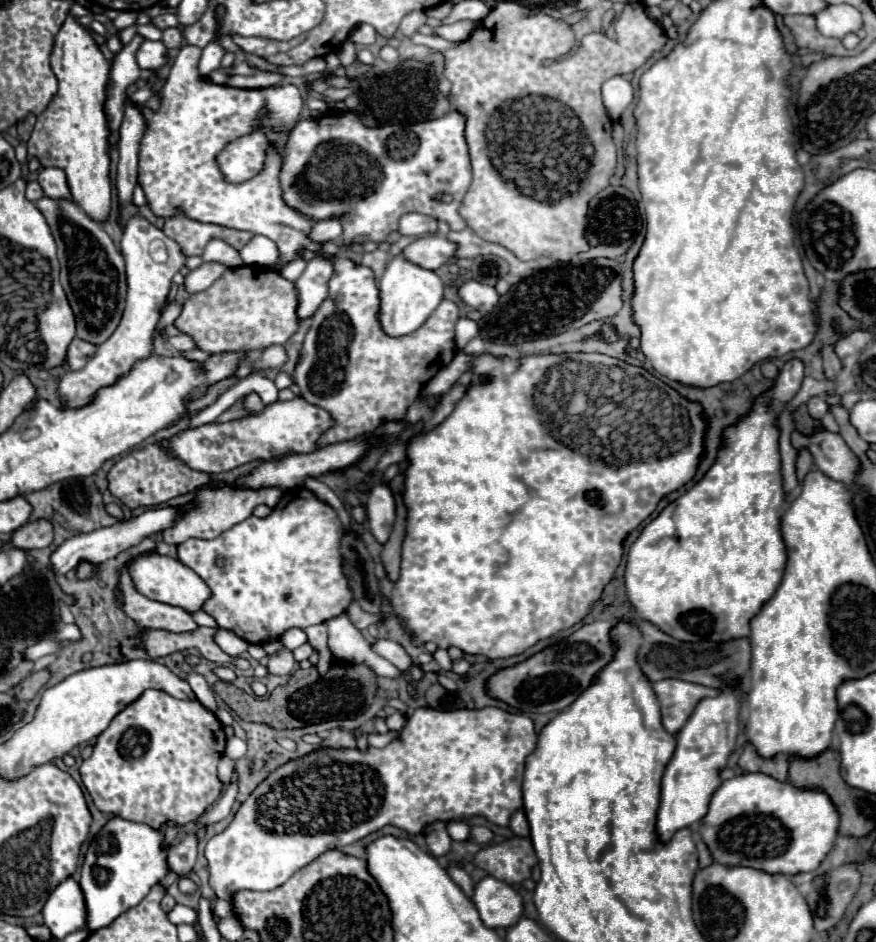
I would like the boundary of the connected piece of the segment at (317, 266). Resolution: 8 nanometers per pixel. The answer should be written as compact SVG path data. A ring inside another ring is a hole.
M316 257L308 261L308 267L296 281L298 287L298 317L310 317L318 305L328 297L328 281L334 275L334 265L330 265L328 257Z

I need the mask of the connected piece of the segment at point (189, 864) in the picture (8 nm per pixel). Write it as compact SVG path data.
M188 833L184 841L170 847L168 865L179 877L179 889L182 893L194 893L196 883L188 877L196 861L196 833Z

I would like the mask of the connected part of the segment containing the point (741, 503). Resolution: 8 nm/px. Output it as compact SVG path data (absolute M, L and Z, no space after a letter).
M790 359L786 361L786 365L782 367L778 379L774 381L774 387L764 391L762 395L758 395L748 411L748 415L740 417L736 425L730 425L722 431L722 443L718 447L718 455L716 461L712 463L712 467L706 471L706 475L692 487L688 489L684 495L680 495L674 503L668 503L658 517L654 517L640 533L640 537L632 543L630 551L628 551L628 561L626 561L626 571L624 571L624 579L626 579L626 591L628 591L628 599L636 611L636 615L644 621L654 623L658 629L662 629L664 633L680 639L680 641L700 641L700 639L712 639L712 641L730 641L730 639L740 639L740 637L748 637L750 633L750 619L754 617L754 613L758 613L758 609L774 595L776 587L782 581L782 573L786 567L786 545L782 541L782 533L780 533L780 507L784 505L784 489L782 489L782 475L780 475L780 449L778 449L778 437L780 437L780 429L776 425L780 409L796 395L796 391L800 389L804 379L804 365L798 359Z

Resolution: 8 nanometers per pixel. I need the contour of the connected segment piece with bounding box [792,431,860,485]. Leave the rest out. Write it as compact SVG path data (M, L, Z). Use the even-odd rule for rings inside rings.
M802 433L792 435L792 445L796 449L810 449L816 467L834 481L842 481L846 485L854 485L854 473L858 473L858 457L850 453L850 447L838 433L816 433L806 437Z

